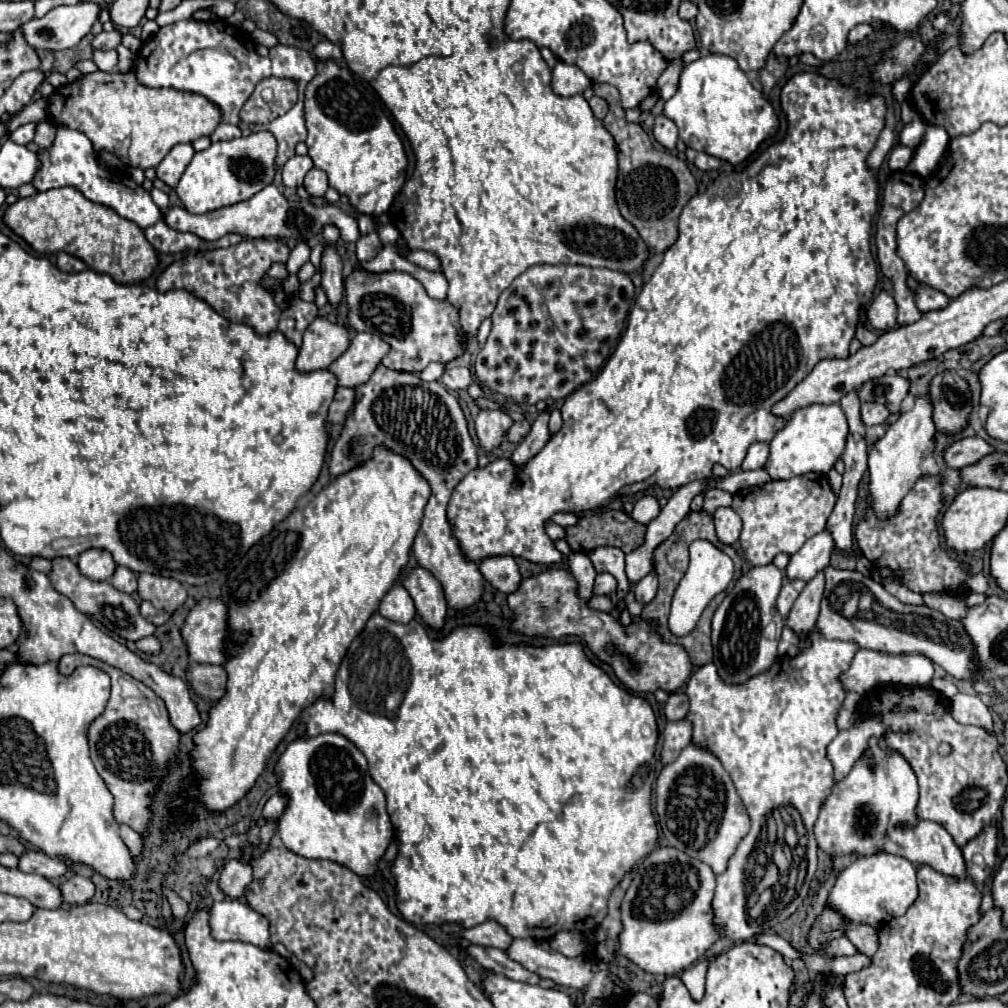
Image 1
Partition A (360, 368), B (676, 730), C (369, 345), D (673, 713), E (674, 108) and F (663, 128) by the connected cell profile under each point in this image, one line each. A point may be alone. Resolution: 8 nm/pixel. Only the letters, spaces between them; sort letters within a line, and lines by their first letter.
A C
B
D
E
F

